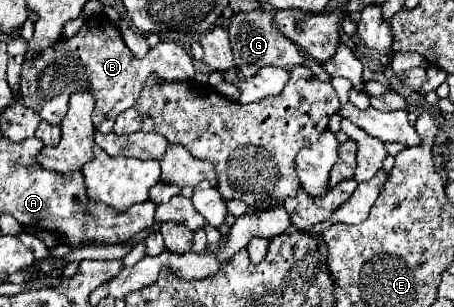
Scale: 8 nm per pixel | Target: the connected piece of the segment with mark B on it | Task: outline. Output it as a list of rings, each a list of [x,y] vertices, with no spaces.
[[[88,18],[86,24],[80,28],[80,32],[72,38],[60,38],[56,44],[52,44],[52,48],[46,48],[44,52],[40,52],[40,56],[36,56],[36,60],[28,60],[28,64],[22,66],[22,74],[20,74],[20,98],[22,104],[26,108],[32,108],[36,114],[40,114],[42,120],[46,120],[48,124],[60,124],[62,118],[66,116],[68,110],[68,98],[72,92],[82,90],[82,88],[92,88],[92,94],[96,98],[96,108],[94,108],[94,128],[100,132],[112,132],[114,120],[120,112],[128,110],[140,96],[142,86],[146,84],[146,80],[156,74],[164,80],[192,80],[194,78],[194,66],[192,66],[192,58],[188,56],[188,52],[174,44],[174,42],[160,42],[156,44],[142,60],[134,58],[132,52],[124,46],[120,32],[106,20],[106,18]]]

